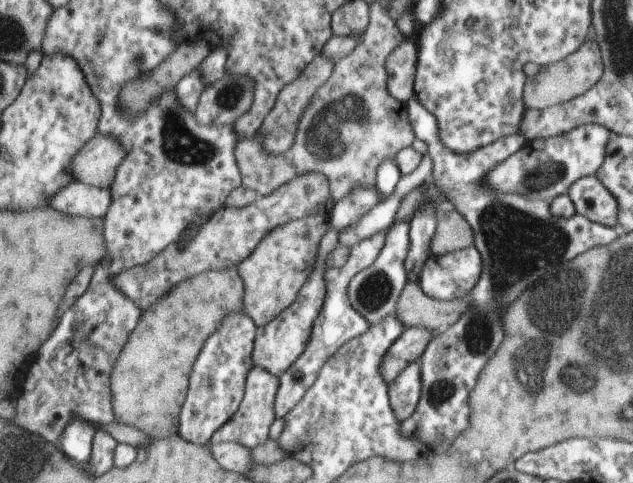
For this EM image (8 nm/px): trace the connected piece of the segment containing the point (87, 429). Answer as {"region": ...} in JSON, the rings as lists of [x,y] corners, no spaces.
{"region":[[[72,418],[72,422],[68,422],[68,428],[64,431],[60,446],[68,457],[84,467],[84,464],[89,464],[94,434],[96,430],[90,422],[82,418]]]}

